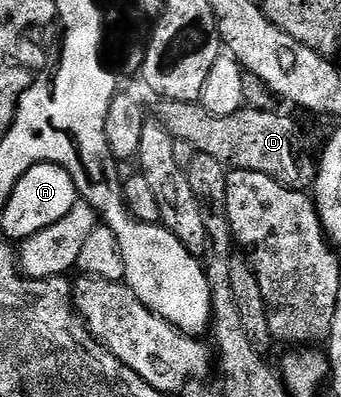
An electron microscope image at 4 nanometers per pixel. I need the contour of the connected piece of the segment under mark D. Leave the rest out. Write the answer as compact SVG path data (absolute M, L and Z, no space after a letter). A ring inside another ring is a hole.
M161 100L159 104L154 113L155 120L173 138L194 143L197 153L212 155L229 170L258 171L262 175L270 175L270 179L282 183L288 189L308 191L315 186L318 161L315 156L308 154L304 146L304 133L296 126L294 118L272 113L271 108L243 107L234 114L219 117L194 101Z

